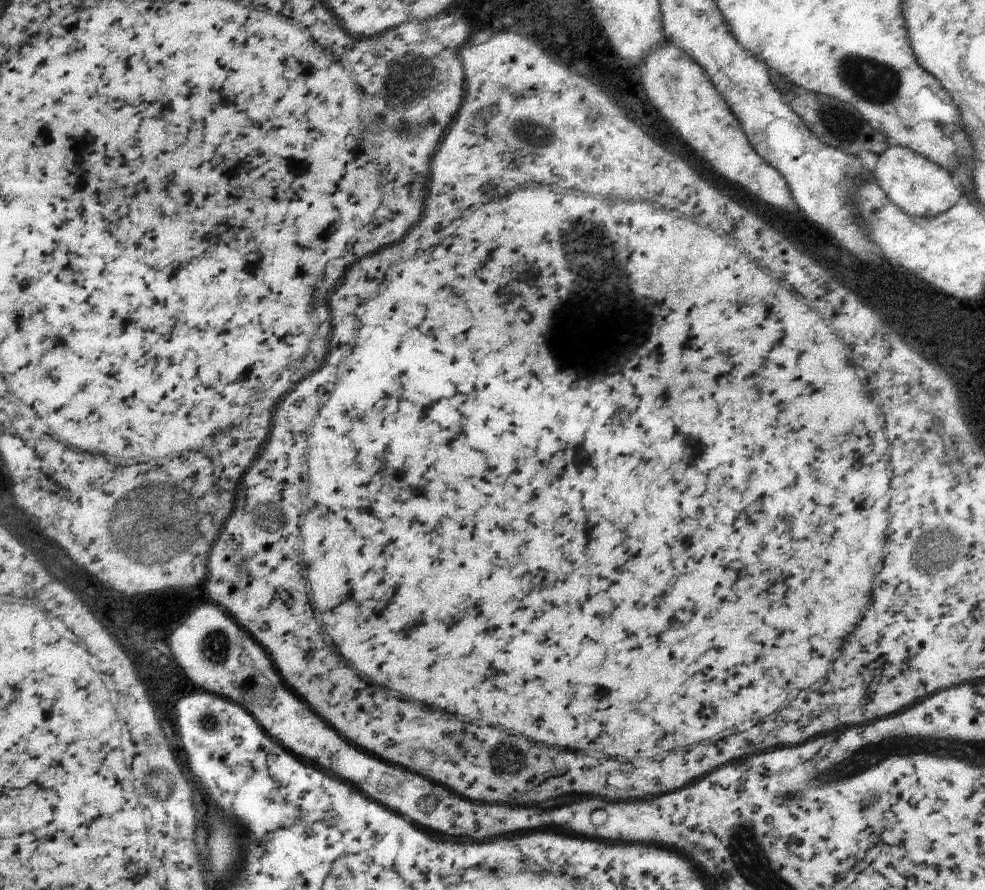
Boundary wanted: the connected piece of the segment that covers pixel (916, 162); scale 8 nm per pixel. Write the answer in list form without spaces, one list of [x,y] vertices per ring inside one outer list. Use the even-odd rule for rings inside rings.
[[[889,143],[887,150],[879,154],[876,168],[872,171],[872,178],[892,204],[916,218],[938,216],[964,198],[956,178],[948,170],[932,160],[927,160],[926,156],[894,143]]]

